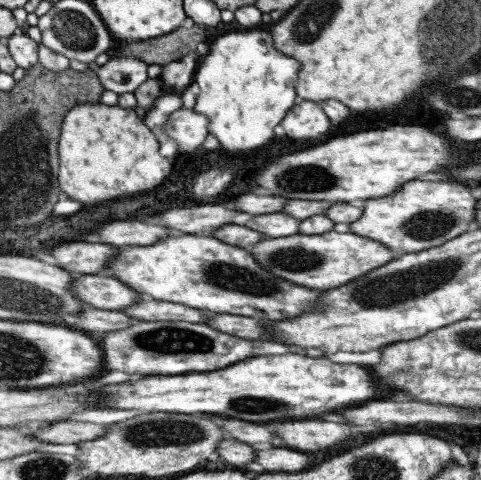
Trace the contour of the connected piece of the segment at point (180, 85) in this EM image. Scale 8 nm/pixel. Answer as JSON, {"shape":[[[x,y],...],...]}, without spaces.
{"shape":[[[184,55],[178,60],[169,62],[162,66],[160,76],[167,90],[174,93],[181,93],[194,86],[194,76],[197,69],[198,59],[189,55]]]}

